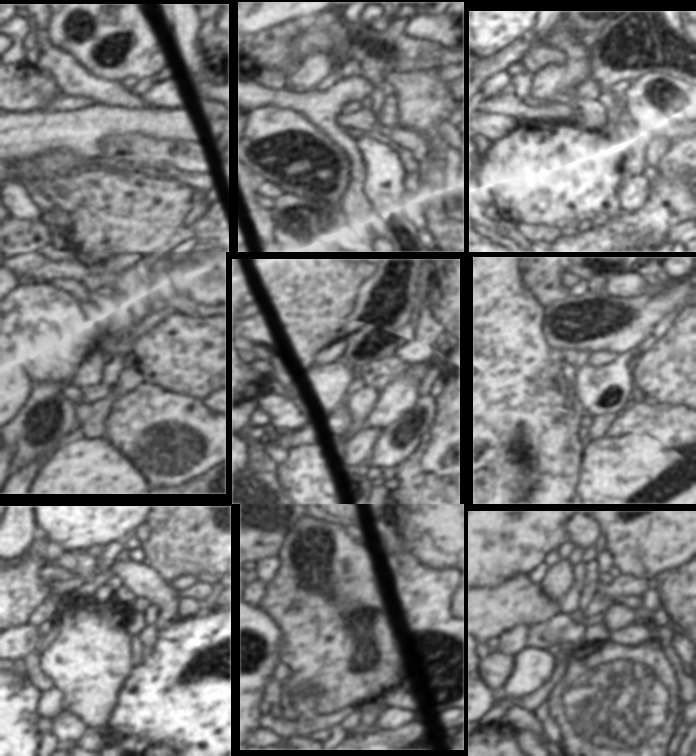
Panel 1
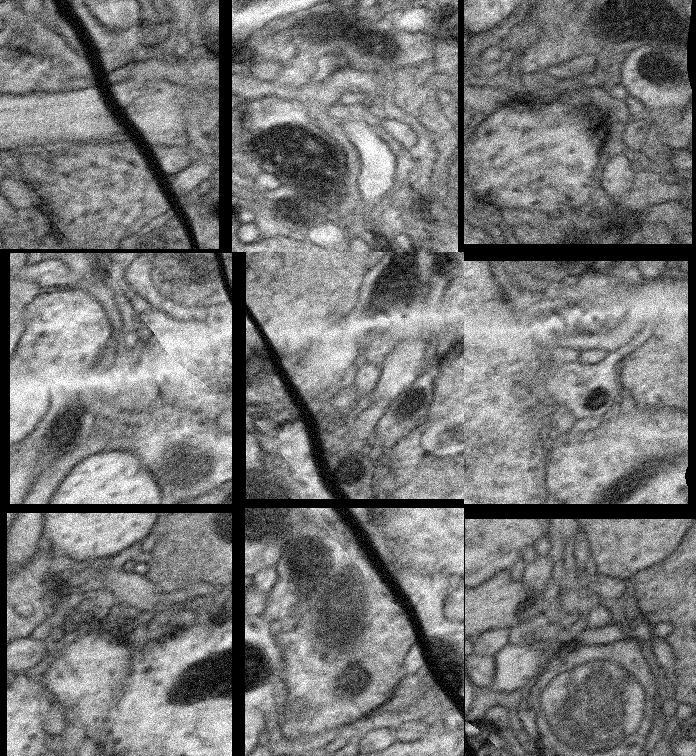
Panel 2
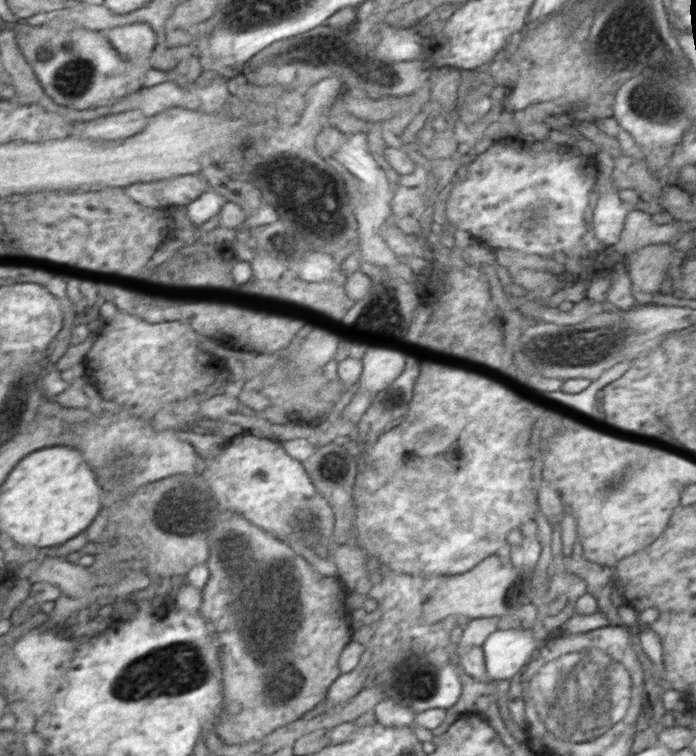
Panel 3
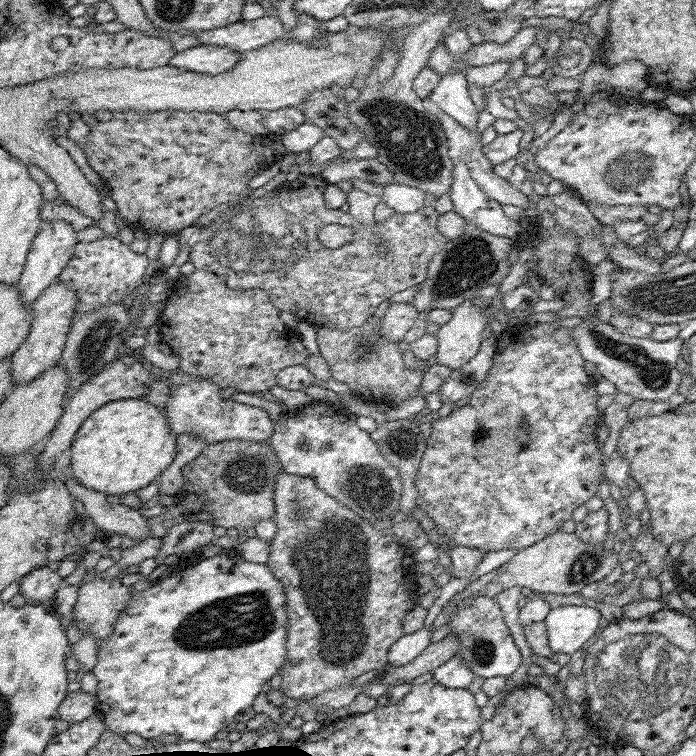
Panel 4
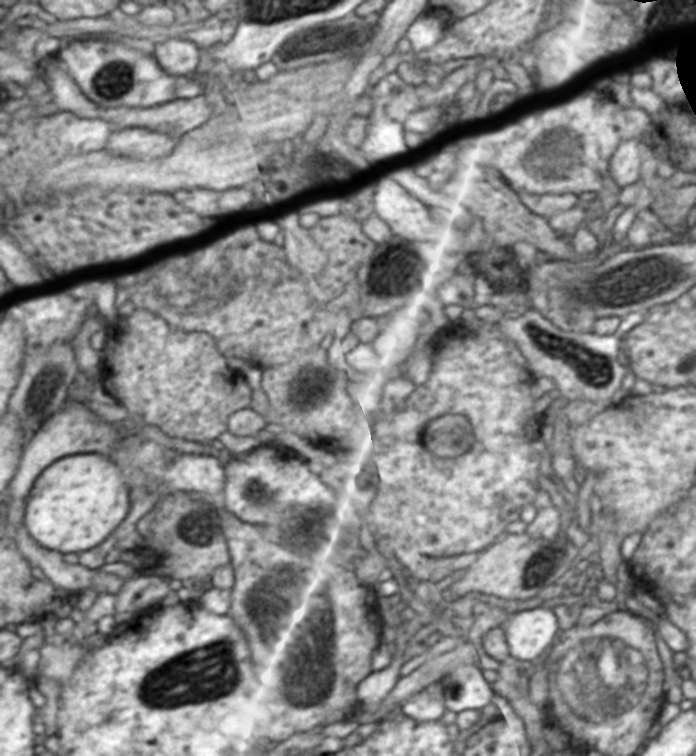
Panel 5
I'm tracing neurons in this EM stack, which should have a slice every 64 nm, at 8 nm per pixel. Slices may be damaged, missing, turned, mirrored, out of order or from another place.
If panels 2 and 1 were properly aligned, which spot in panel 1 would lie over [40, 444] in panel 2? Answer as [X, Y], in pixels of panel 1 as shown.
[23, 429]

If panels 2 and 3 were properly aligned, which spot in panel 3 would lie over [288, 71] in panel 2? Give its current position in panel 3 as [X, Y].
[289, 95]

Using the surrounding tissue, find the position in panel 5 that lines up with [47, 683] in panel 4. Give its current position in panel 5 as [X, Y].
[13, 748]

